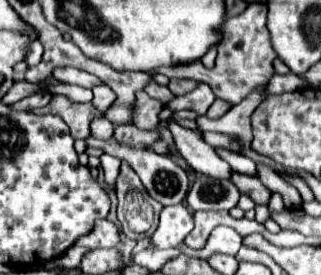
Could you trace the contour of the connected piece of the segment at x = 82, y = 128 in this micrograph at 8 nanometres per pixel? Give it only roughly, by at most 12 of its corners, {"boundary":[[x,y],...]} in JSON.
{"boundary":[[67,96],[53,100],[37,114],[57,114],[75,140],[91,134],[89,124],[99,112],[91,104],[77,104]]}

